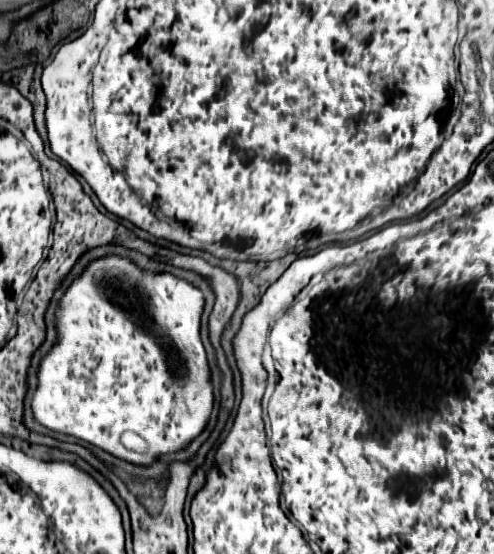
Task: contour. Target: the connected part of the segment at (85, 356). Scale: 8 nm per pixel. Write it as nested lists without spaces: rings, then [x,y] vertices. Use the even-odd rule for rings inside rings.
[[[105,255],[91,261],[65,291],[55,311],[57,339],[39,363],[39,383],[31,401],[35,421],[51,431],[71,435],[107,451],[117,459],[141,467],[153,465],[161,455],[173,455],[185,449],[205,431],[215,403],[211,369],[201,339],[203,309],[203,293],[195,285],[171,273],[141,269],[133,259],[121,255]],[[103,275],[119,275],[119,279],[131,279],[131,283],[139,283],[143,291],[151,291],[155,323],[159,323],[159,327],[167,331],[167,339],[151,339],[151,335],[147,335],[147,331],[139,331],[139,327],[135,327],[131,319],[123,319],[123,315],[119,315],[119,311],[115,311],[115,307],[111,307],[111,303],[107,303],[107,299],[103,299],[103,293],[99,291],[99,279],[103,279]],[[125,431],[139,433],[149,443],[149,453],[141,455],[125,449],[119,441]]]

